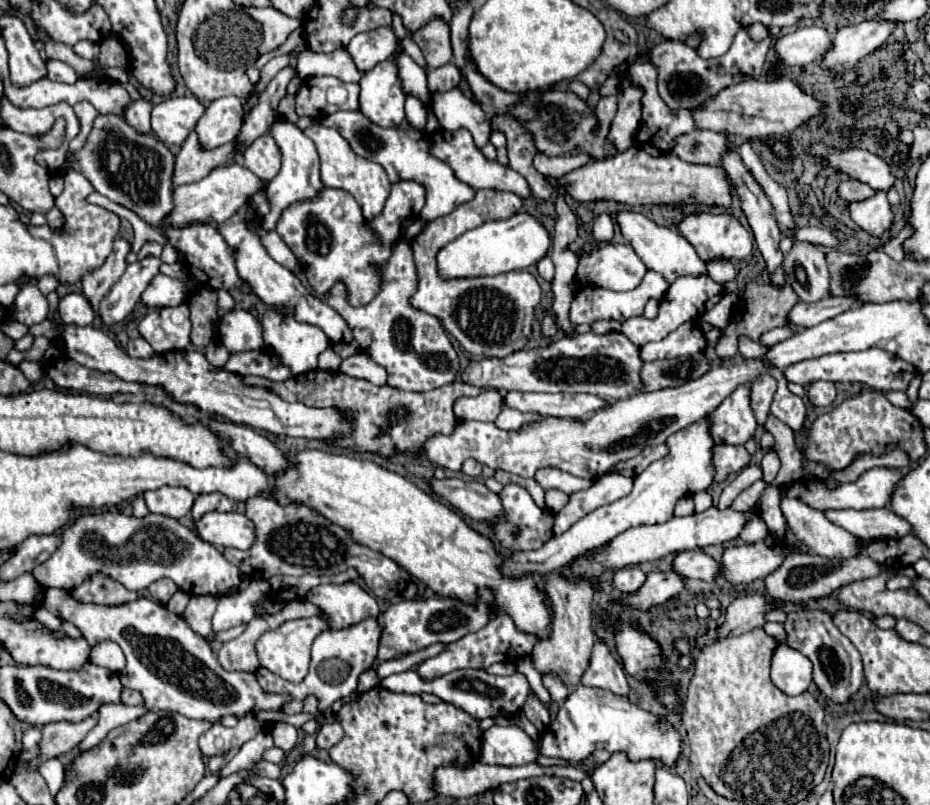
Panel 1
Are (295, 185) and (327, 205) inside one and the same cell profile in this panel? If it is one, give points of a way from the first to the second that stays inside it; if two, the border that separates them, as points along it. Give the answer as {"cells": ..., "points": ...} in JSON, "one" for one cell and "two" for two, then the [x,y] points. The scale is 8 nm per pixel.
{"cells":"two","points":[[275,230],[281,215],[290,206],[300,202],[312,202],[326,188]]}

